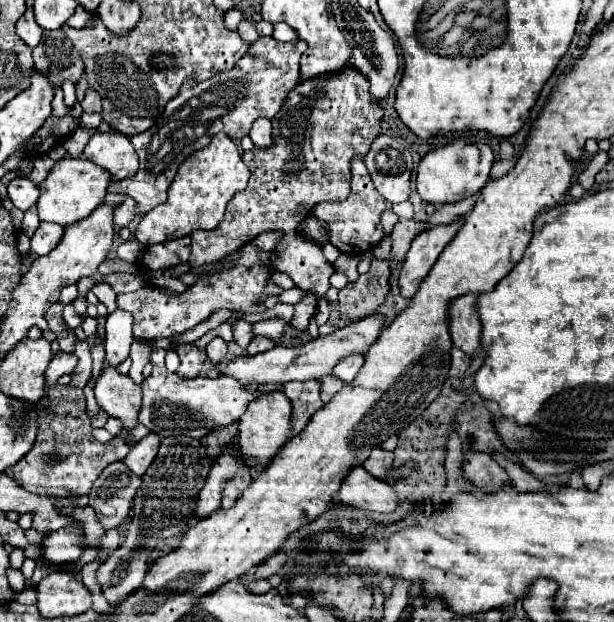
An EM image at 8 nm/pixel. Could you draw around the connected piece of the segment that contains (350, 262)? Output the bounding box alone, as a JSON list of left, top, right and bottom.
[332,254,358,282]

